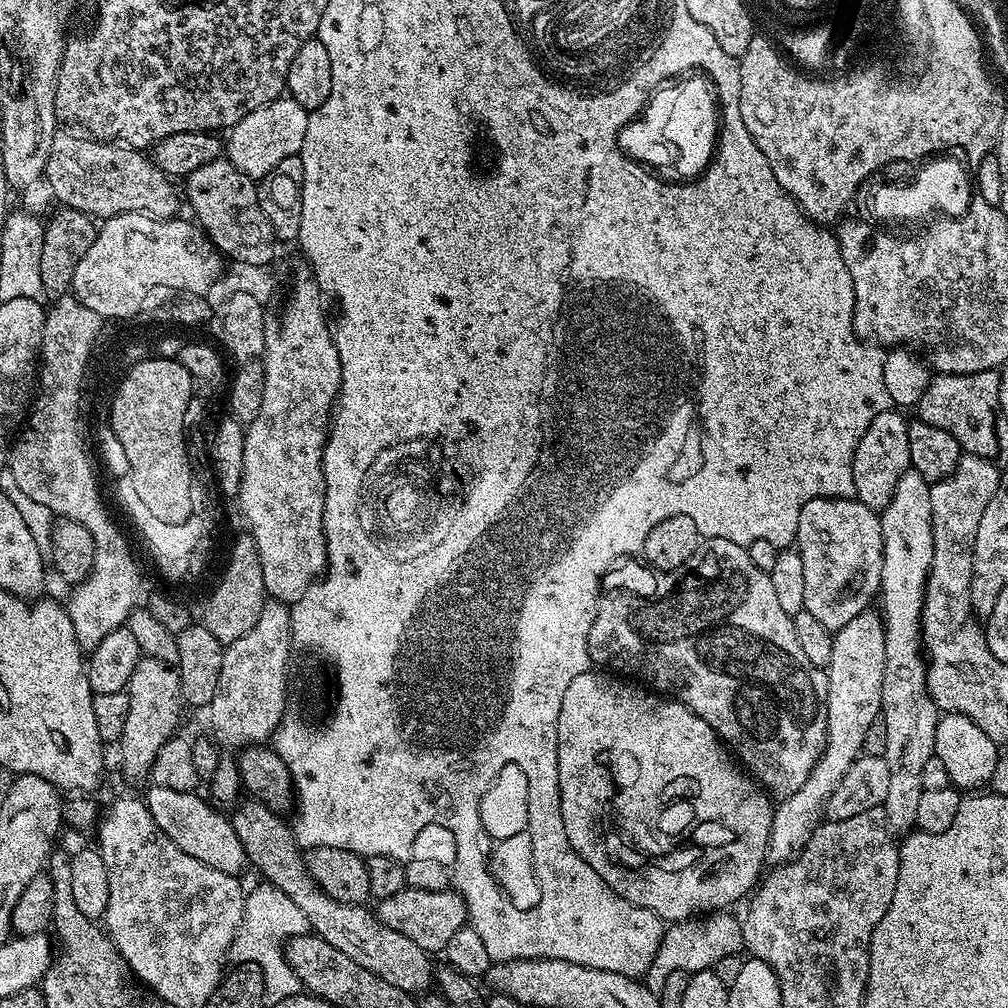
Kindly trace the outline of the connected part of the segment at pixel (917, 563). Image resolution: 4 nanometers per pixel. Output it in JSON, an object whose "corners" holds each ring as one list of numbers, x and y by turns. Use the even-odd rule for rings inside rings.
{"corners":[[909,471,898,478,898,486,890,502,880,513,882,526,882,582,878,604,884,607,884,637,886,638,886,674,882,678,882,706,880,711,886,722,886,750,883,757,890,766,890,790,882,805,888,827,893,833,904,834,916,828,918,798,924,793,922,770,934,755,934,734,938,709,928,693,928,666,922,651,922,629,920,615,924,609,924,587,930,574,934,558,934,534,932,533,932,511,930,510,930,482,922,474]]}

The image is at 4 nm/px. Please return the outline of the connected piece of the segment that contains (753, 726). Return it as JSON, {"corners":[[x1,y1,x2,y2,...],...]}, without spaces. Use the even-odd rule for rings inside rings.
{"corners":[[726,538,701,539,696,557,689,564,685,564,684,567,673,572,658,572,644,562,632,563,636,562,617,563,609,568,608,573,600,582,600,601,596,607,596,619,588,635,589,661,601,669,611,670,624,678,631,678,665,697,680,701,716,731,716,735,731,749,735,759,751,773,761,788,771,793,777,801,788,800,790,794,802,790,802,784,806,782,806,778,810,778,810,770,814,770,814,766,819,762,822,750,826,746,828,674,825,669,814,666,814,662,810,662,810,658,806,658,802,646,798,646,792,617,784,613,782,606,778,606,778,598,774,594,774,586,770,582,768,573,758,570,758,566,754,566,754,562,750,562,750,554,745,545,726,542]]}

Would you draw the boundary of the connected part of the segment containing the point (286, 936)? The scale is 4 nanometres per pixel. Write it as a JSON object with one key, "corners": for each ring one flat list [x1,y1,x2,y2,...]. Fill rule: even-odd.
{"corners":[[260,882,260,885,253,892,251,889,246,896,246,936,247,932,248,941,244,944,244,953,238,957,239,963,254,962,262,966,262,970,267,974,271,999,286,999,290,994,289,990,300,984,300,979,288,964,285,945,295,937,309,935,310,927,306,915,282,890,267,882]]}

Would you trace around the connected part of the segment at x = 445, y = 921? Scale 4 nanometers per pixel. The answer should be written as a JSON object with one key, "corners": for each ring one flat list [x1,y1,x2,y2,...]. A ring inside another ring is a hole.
{"corners":[[405,886,398,894,379,901,375,905,374,915,390,930,398,930,398,934,406,934,410,942,418,942,418,946,429,954,443,953,444,947,469,923,468,907,455,890,435,892,434,890,418,890]]}

